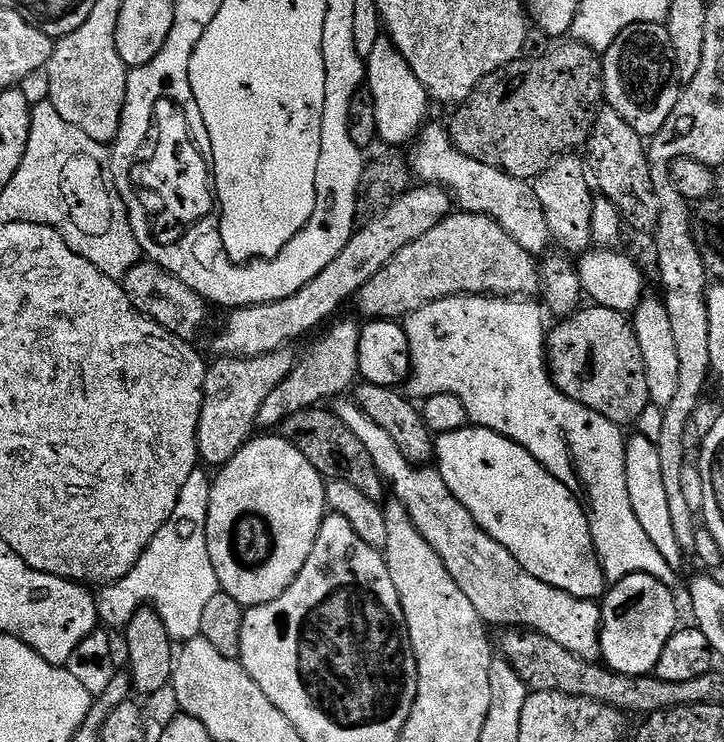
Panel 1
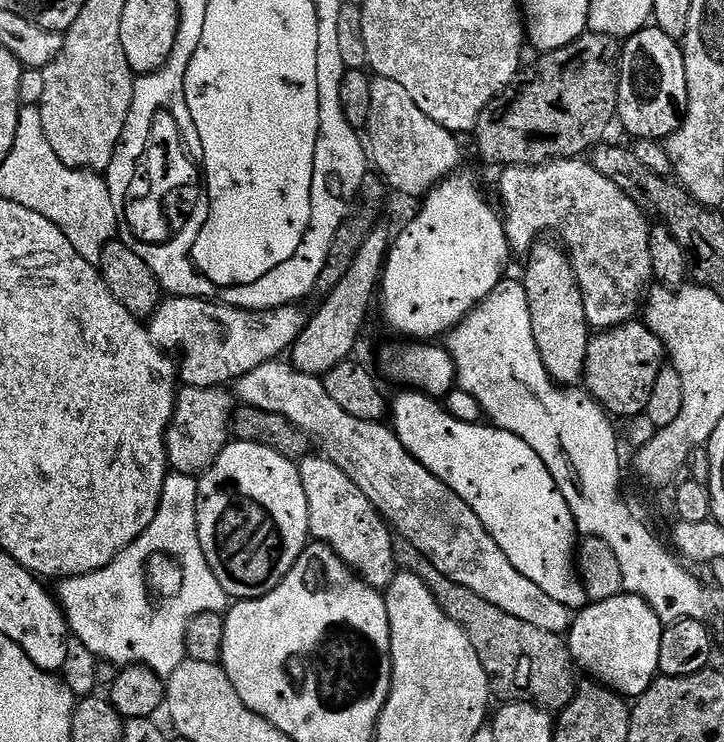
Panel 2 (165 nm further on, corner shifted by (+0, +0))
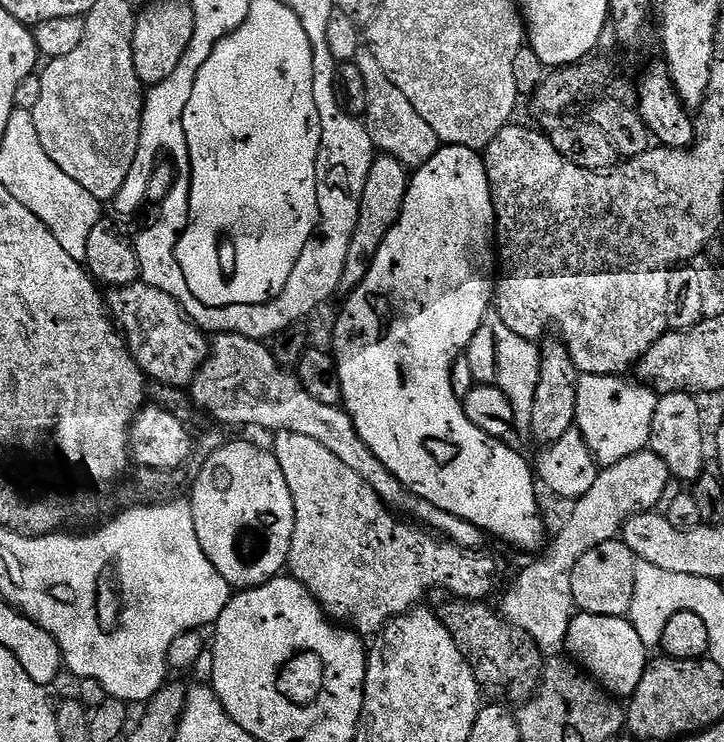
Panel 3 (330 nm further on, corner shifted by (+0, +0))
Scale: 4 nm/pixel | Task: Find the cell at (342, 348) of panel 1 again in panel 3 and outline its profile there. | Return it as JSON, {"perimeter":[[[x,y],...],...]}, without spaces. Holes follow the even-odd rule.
{"perimeter":[[[380,154],[373,159],[370,174],[366,178],[366,186],[362,190],[360,213],[358,222],[354,226],[354,234],[350,238],[350,250],[346,250],[346,262],[339,287],[341,293],[352,292],[362,282],[362,278],[366,278],[374,254],[378,254],[386,234],[390,234],[394,222],[398,222],[404,199],[408,193],[409,179],[409,169],[397,162],[393,156]]]}

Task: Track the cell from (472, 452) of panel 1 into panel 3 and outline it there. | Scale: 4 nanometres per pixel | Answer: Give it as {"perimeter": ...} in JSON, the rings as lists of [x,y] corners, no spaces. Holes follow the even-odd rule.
{"perimeter":[[[445,144],[436,153],[434,158],[430,158],[430,162],[426,162],[421,168],[415,169],[411,173],[408,181],[408,193],[404,199],[404,205],[400,211],[400,217],[398,222],[394,222],[394,226],[390,230],[390,234],[386,234],[386,238],[382,242],[382,246],[378,250],[378,254],[374,254],[372,259],[372,265],[370,270],[366,274],[366,278],[362,278],[362,282],[352,292],[347,293],[346,299],[348,300],[344,304],[344,309],[340,312],[340,317],[336,320],[336,329],[332,332],[332,345],[330,345],[330,351],[333,360],[336,362],[336,373],[338,374],[338,382],[340,383],[340,389],[342,390],[342,407],[348,416],[352,420],[352,425],[358,430],[358,434],[362,438],[362,442],[366,442],[366,446],[370,446],[370,450],[378,458],[378,462],[382,462],[382,466],[386,466],[386,470],[390,470],[390,474],[394,474],[394,478],[398,478],[398,482],[402,482],[402,486],[406,486],[408,492],[413,492],[418,498],[422,498],[426,502],[430,502],[434,506],[438,506],[438,510],[446,510],[446,514],[454,514],[458,518],[462,518],[466,522],[470,522],[474,526],[478,526],[480,531],[487,534],[489,537],[497,536],[500,540],[505,540],[508,544],[513,544],[516,548],[525,548],[526,551],[532,552],[535,548],[543,549],[546,544],[544,540],[544,520],[540,517],[540,500],[536,497],[536,486],[538,488],[538,480],[534,475],[533,465],[527,464],[514,449],[508,445],[503,439],[496,439],[491,437],[490,434],[483,433],[482,430],[478,430],[477,426],[474,426],[473,422],[470,422],[466,414],[463,412],[463,406],[461,399],[454,394],[454,386],[451,384],[452,368],[455,365],[457,359],[460,356],[467,353],[470,342],[474,338],[474,334],[478,334],[478,330],[484,325],[484,321],[490,312],[490,305],[494,300],[494,273],[498,268],[498,252],[494,247],[494,241],[496,238],[496,215],[494,214],[494,202],[492,201],[492,191],[490,190],[490,182],[488,181],[488,175],[486,174],[486,166],[484,165],[483,155],[477,149],[467,148],[466,146],[458,146],[457,144]]]}

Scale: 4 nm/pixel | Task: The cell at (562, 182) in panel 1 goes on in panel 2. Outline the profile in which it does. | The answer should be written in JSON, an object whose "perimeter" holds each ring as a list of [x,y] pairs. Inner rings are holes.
{"perimeter":[[[537,243],[527,253],[528,269],[522,275],[526,302],[530,306],[530,326],[548,377],[561,386],[576,386],[584,378],[590,339],[586,306],[567,251],[559,243],[544,243]]]}

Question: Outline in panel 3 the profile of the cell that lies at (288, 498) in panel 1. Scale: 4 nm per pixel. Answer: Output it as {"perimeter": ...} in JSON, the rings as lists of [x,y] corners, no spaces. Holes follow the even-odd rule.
{"perimeter":[[[244,440],[224,443],[208,459],[206,466],[202,466],[202,474],[198,474],[190,489],[190,503],[198,542],[202,542],[202,550],[214,570],[218,570],[233,589],[257,588],[287,569],[290,542],[294,538],[294,498],[290,498],[290,486],[286,486],[275,451],[268,449],[267,452]]]}

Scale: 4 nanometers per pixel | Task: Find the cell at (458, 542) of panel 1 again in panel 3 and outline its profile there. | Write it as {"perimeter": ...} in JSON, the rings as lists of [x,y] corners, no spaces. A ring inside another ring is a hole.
{"perimeter":[[[217,335],[211,341],[207,360],[191,382],[190,395],[203,415],[205,412],[224,424],[257,424],[260,428],[269,428],[269,433],[272,434],[293,432],[314,438],[314,442],[322,442],[330,454],[342,458],[342,462],[346,462],[346,466],[350,466],[358,478],[366,481],[389,508],[411,518],[417,525],[451,540],[460,548],[476,550],[486,540],[485,533],[478,526],[454,514],[446,514],[446,510],[438,510],[438,506],[408,492],[406,486],[402,486],[402,482],[398,482],[398,478],[394,478],[394,474],[390,474],[390,470],[378,462],[370,446],[362,442],[343,407],[326,406],[326,402],[318,402],[318,398],[306,394],[299,375],[281,368],[267,343],[245,336]]]}

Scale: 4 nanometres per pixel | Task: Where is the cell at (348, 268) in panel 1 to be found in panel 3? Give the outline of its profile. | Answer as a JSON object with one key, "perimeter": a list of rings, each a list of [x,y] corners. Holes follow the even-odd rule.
{"perimeter":[[[137,282],[109,291],[106,303],[117,329],[145,377],[157,384],[187,389],[208,358],[210,340],[184,315],[179,302],[170,298],[170,294],[162,294],[162,290],[154,286]]]}

